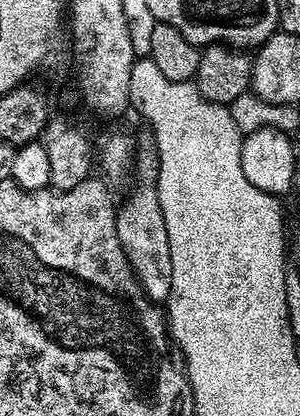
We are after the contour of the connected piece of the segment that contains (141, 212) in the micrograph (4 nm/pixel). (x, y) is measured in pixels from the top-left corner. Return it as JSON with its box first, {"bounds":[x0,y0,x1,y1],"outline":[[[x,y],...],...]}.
{"bounds":[116,149,170,304],"outline":[[[137,149],[134,154],[134,174],[137,186],[128,194],[124,206],[119,207],[116,216],[118,240],[126,252],[126,260],[144,290],[145,296],[157,304],[167,303],[170,296],[170,240],[166,236],[166,220],[158,204],[156,191],[156,167],[158,159],[155,149]]]}

